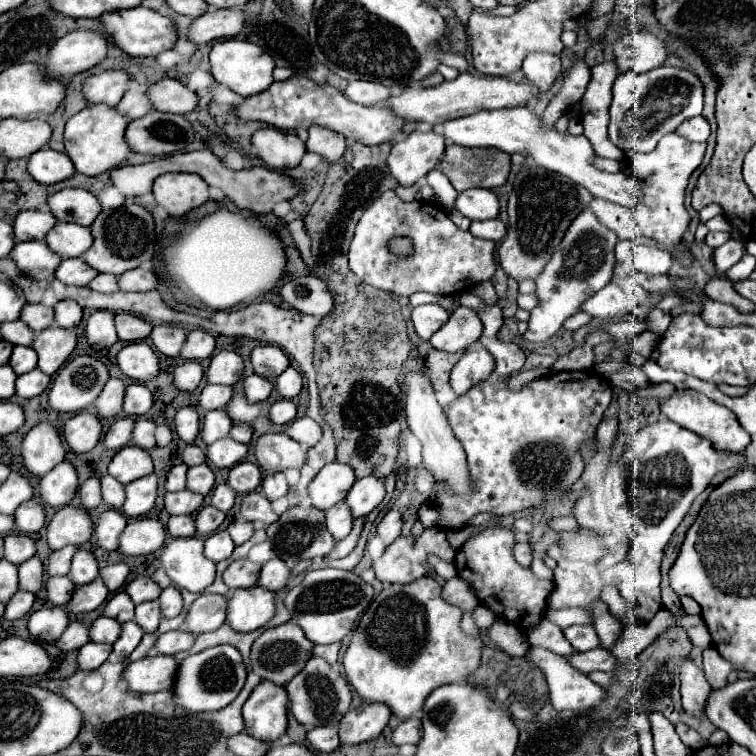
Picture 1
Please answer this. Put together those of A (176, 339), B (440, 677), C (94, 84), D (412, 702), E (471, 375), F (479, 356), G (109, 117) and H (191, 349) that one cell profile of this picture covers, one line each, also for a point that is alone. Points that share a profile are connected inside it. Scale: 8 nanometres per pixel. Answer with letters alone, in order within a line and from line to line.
A
B D
C
E F
G
H

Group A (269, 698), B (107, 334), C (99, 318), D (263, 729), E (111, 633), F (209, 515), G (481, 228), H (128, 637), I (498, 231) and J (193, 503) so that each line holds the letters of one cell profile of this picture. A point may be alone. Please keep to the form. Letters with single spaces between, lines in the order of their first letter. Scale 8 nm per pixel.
A D
B C
E
F
G I
H
J

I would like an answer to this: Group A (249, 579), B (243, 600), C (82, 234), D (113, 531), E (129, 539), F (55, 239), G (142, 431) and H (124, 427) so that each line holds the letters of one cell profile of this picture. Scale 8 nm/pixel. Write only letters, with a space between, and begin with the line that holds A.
A
B
C F
D
E
G
H

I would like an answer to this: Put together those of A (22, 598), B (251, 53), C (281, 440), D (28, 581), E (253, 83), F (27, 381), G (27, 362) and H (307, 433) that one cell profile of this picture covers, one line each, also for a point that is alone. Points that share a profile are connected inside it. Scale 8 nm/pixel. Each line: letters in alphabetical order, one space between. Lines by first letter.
A
B E
C
D
F
G
H

